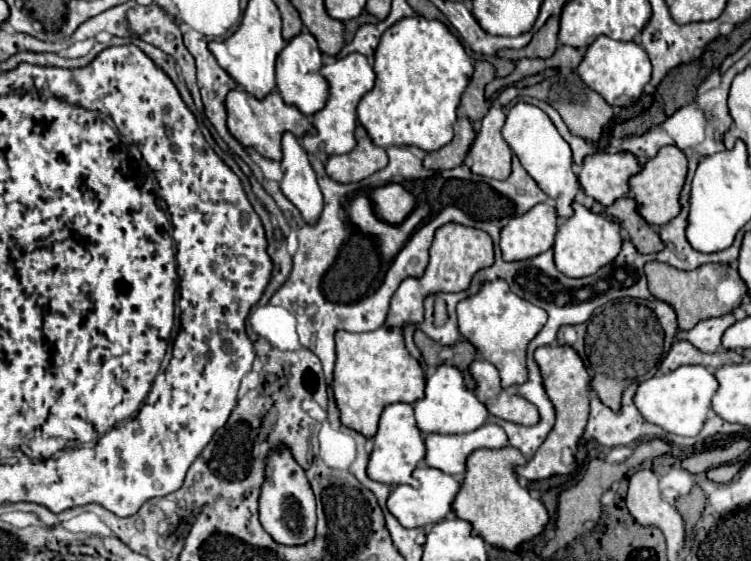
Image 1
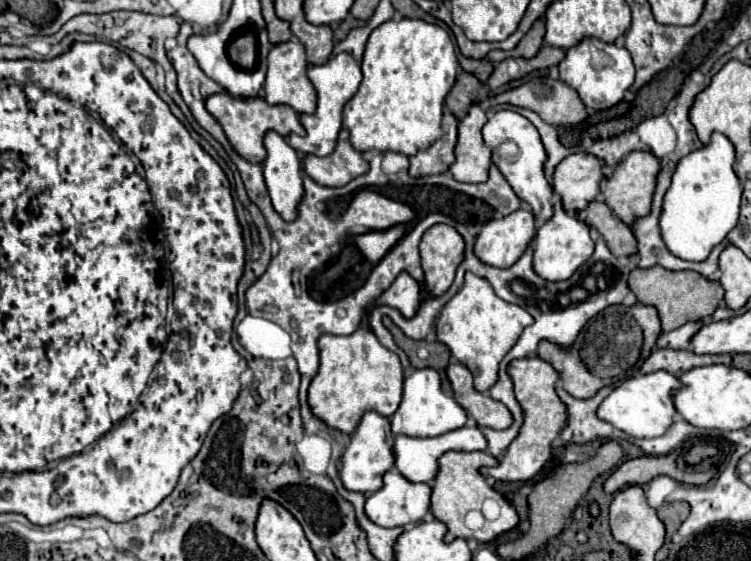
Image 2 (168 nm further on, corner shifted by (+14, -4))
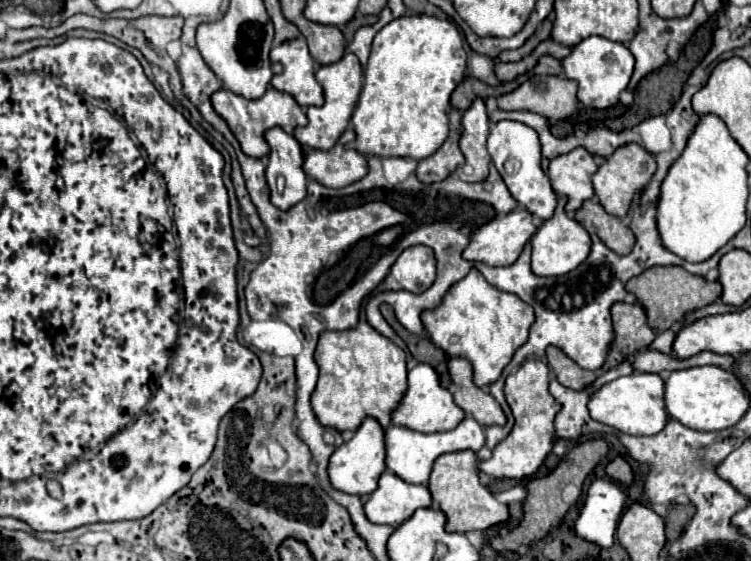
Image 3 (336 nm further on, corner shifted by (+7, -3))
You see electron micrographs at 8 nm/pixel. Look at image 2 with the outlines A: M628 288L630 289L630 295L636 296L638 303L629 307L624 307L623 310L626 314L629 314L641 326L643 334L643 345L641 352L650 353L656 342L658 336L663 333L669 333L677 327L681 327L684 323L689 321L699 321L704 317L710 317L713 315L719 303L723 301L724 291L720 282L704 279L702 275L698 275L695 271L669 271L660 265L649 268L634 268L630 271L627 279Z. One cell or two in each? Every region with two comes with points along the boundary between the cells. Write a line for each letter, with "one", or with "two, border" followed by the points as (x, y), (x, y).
A: two, border (638, 302), (652, 305), (657, 310), (662, 331)

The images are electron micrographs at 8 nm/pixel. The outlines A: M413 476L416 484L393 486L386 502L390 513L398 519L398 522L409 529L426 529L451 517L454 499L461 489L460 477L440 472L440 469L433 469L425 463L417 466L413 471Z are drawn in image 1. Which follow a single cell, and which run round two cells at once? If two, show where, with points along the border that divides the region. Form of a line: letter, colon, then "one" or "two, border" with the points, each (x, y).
A: one

